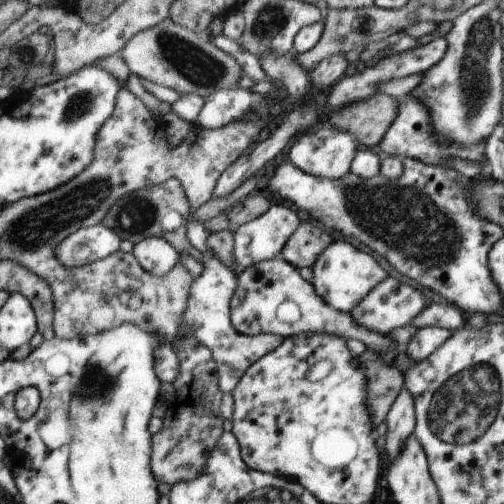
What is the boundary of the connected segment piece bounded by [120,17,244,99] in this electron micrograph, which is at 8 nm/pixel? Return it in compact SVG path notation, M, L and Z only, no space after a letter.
M170 17L130 38L120 55L137 76L172 88L180 95L198 94L203 99L223 88L236 86L244 75L230 53L221 51L210 42L207 32L192 32L192 29L176 24Z

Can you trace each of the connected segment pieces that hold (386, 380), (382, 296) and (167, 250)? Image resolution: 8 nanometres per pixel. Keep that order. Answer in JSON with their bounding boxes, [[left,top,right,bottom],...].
[[356,350,404,428],[351,276,426,336],[133,236,179,277]]

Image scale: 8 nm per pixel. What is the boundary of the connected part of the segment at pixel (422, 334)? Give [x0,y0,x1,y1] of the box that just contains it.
[407,326,449,364]

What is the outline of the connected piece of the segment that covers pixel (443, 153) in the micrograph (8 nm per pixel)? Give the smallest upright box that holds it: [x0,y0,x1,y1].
[376,94,487,167]

